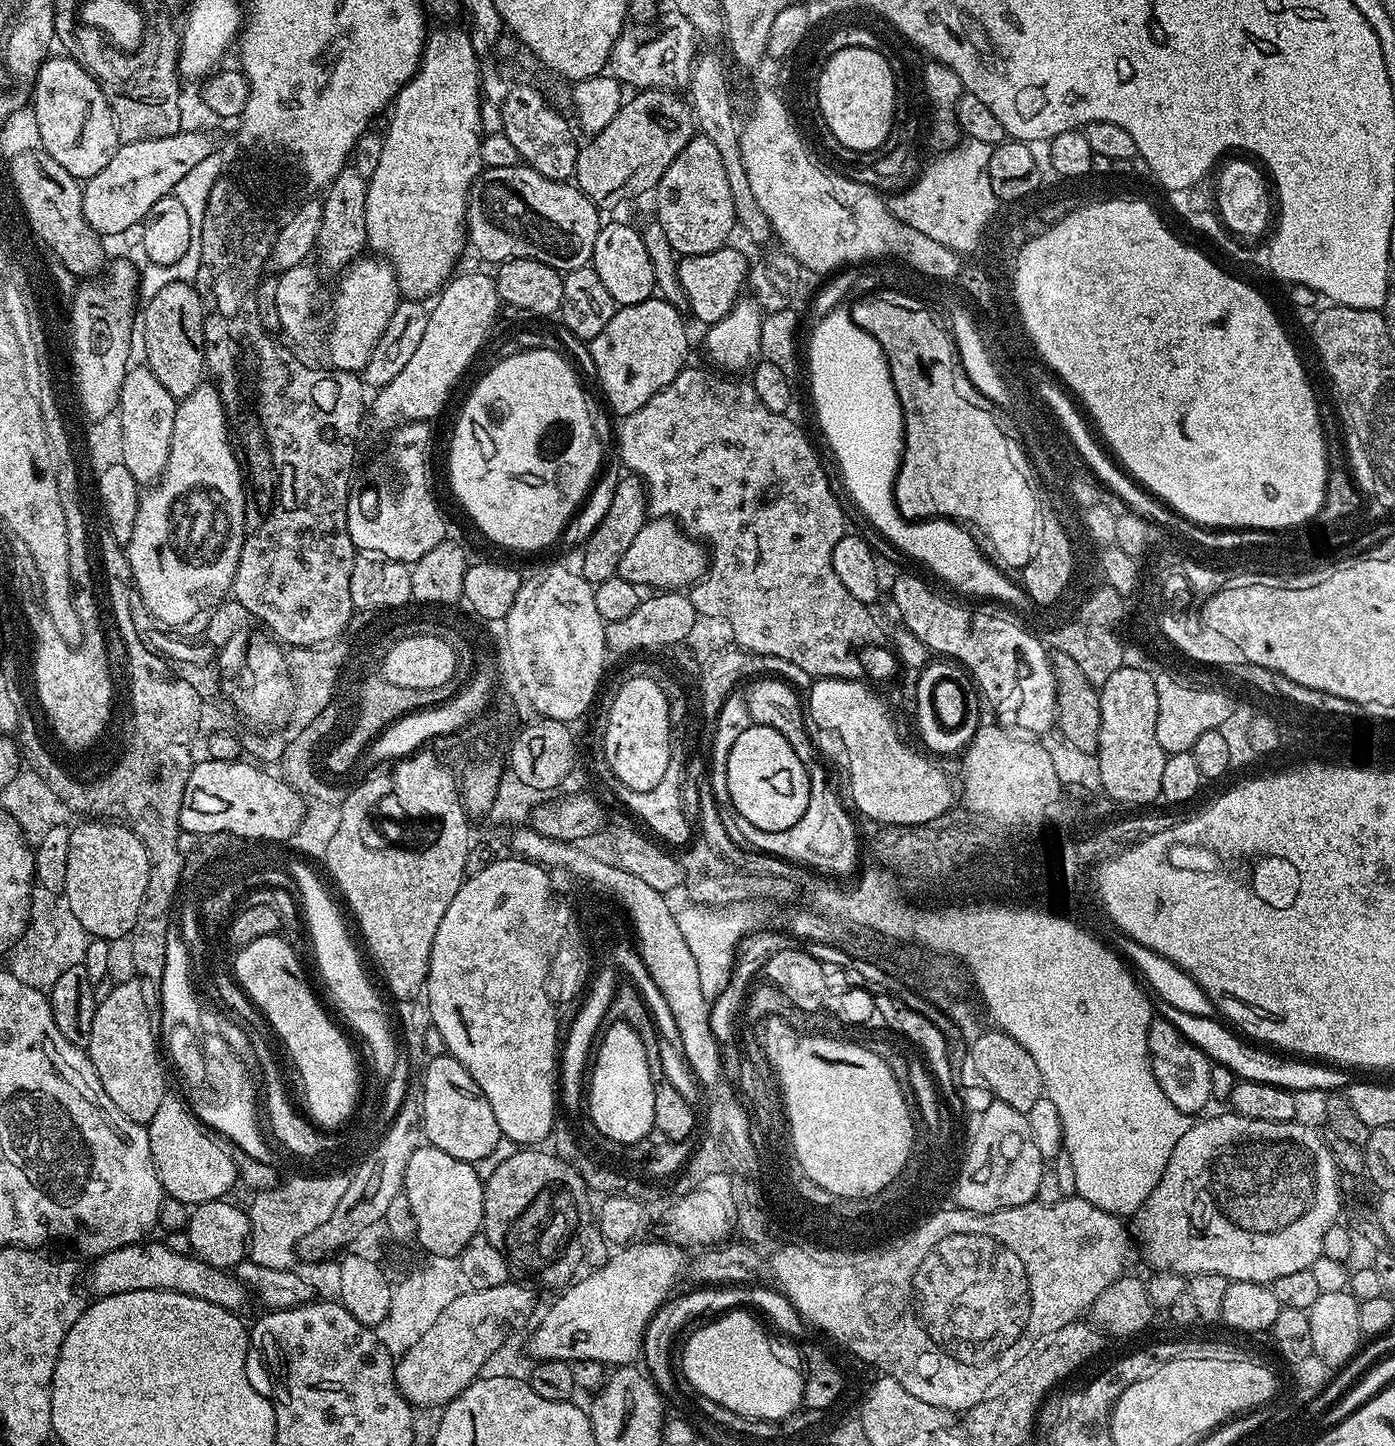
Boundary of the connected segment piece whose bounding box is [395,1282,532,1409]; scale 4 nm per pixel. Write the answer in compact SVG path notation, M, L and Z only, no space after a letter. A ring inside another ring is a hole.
M515 1282L490 1286L490 1290L474 1288L462 1294L395 1361L396 1389L417 1409L448 1404L483 1373L490 1354L509 1343L512 1328L522 1327L531 1312L531 1290Z

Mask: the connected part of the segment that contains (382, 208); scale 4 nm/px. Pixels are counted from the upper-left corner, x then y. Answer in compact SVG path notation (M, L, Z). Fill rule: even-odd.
M436 26L427 33L424 42L424 54L420 57L420 67L412 75L411 80L401 88L396 99L390 105L392 117L388 120L388 129L383 129L382 155L378 158L378 166L374 170L371 180L368 181L368 193L366 194L366 238L367 247L373 248L377 257L383 258L391 264L396 271L396 285L400 288L400 296L409 300L427 301L435 297L440 289L448 283L450 277L457 271L456 263L460 260L464 248L466 252L466 206L468 205L468 191L482 171L480 163L480 142L482 133L480 131L480 101L482 93L480 90L480 60L472 45L472 37L467 31L456 26Z

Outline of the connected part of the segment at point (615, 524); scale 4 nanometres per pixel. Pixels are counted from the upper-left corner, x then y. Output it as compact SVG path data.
M624 474L616 484L612 497L608 500L608 509L600 516L596 529L588 536L588 541L582 544L582 574L585 581L593 586L606 582L620 571L620 563L626 555L626 549L634 543L638 530L649 519L648 502L644 485L638 476Z

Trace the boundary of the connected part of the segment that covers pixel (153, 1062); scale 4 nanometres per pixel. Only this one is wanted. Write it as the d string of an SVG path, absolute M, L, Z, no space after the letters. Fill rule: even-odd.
M136 978L116 984L96 1005L94 1026L90 1026L90 1042L86 1049L90 1062L102 1082L102 1090L110 1094L110 1102L134 1122L147 1126L158 1111L162 1098L170 1088L164 1081L164 1064L156 1049L156 1032L148 1013L141 981Z

